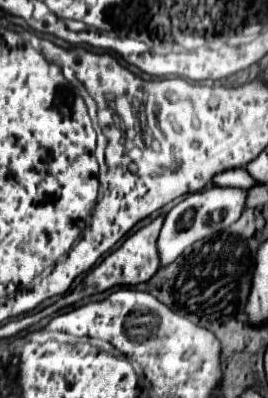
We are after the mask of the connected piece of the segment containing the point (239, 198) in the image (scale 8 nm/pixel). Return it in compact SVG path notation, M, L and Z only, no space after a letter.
M212 186L202 192L188 194L164 218L164 224L162 224L158 242L156 242L156 250L160 256L160 268L166 268L170 262L174 262L174 258L178 258L182 254L182 250L192 246L194 242L234 224L244 210L244 202L246 202L246 190L240 190L240 188Z

